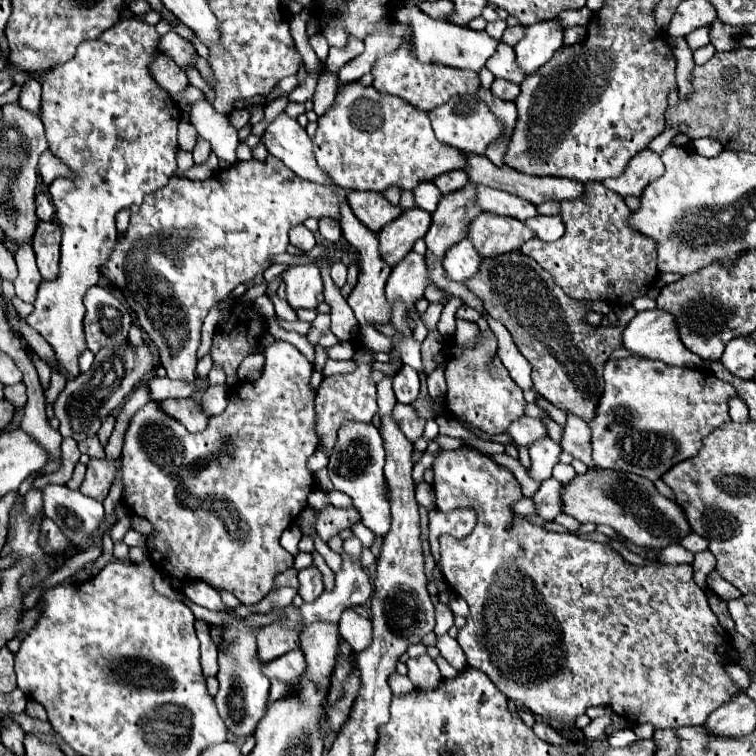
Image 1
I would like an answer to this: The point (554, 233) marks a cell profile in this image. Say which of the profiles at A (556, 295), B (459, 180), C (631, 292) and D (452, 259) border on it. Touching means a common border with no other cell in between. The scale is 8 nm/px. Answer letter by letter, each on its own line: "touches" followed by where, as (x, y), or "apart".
A: apart
B: apart
C: touches (559, 238)
D: apart

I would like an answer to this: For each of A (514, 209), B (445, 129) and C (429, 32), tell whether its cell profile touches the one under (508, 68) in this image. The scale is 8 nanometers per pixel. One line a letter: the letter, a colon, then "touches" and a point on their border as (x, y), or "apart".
A: apart
B: apart
C: touches (491, 54)

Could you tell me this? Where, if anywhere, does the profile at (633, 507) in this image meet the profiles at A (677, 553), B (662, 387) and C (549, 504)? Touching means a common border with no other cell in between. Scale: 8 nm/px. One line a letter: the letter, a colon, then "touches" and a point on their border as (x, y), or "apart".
A: touches (668, 545)
B: touches (624, 471)
C: touches (559, 498)

